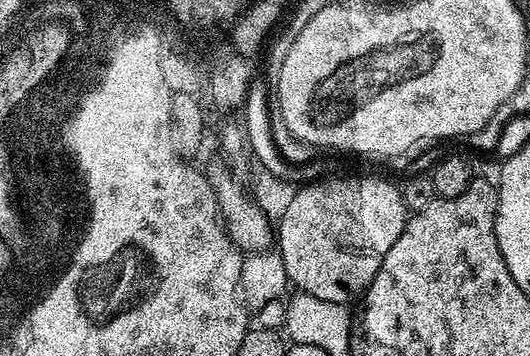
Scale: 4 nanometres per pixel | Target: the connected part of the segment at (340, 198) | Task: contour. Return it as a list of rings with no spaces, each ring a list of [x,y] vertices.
[[[327,176],[298,187],[289,208],[277,222],[277,251],[284,260],[292,287],[309,296],[317,296],[317,300],[347,304],[354,294],[355,297],[362,295],[373,276],[377,276],[377,268],[381,268],[385,252],[397,244],[397,236],[401,236],[405,228],[409,211],[403,203],[402,189],[383,178],[335,177]]]

